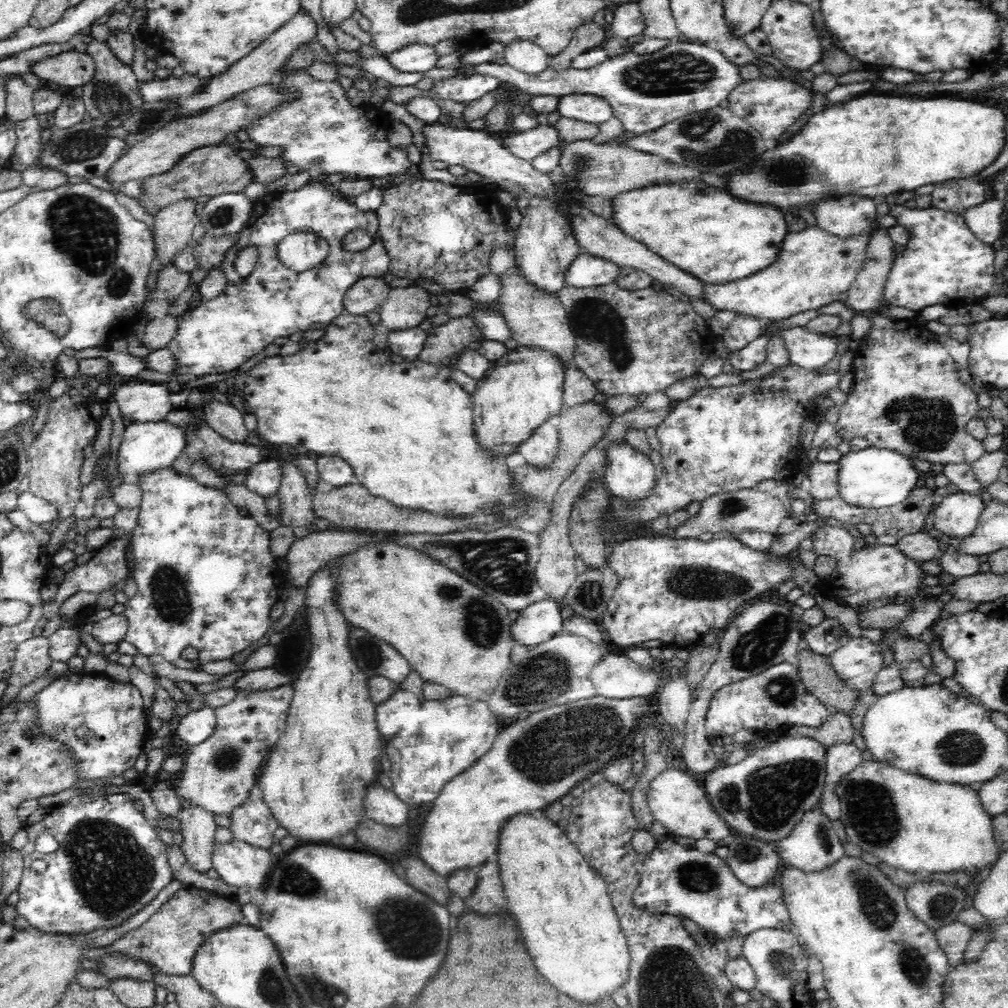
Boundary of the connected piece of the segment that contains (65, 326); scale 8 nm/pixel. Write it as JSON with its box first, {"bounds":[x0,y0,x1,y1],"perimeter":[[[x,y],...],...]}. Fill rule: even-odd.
{"bounds":[23,299,70,337],"perimeter":[[[36,299],[23,306],[23,315],[35,323],[42,324],[58,337],[70,330],[70,319],[62,311],[56,299]]]}

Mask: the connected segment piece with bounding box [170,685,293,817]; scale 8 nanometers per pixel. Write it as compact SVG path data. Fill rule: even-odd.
M293 685L277 686L270 690L254 690L254 692L238 690L234 700L215 708L214 732L200 744L188 746L188 756L184 756L186 766L184 774L180 774L180 784L173 786L170 782L172 788L176 788L178 798L182 799L182 802L194 803L194 806L202 807L213 815L230 817L230 812L246 801L251 796L251 789L257 785L256 778L259 777L260 766L264 766L262 762L267 760L268 754L273 751L272 748L277 743L276 740L285 731L292 699Z

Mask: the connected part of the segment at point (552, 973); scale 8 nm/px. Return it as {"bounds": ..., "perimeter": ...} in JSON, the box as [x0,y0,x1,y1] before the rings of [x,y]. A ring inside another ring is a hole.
{"bounds":[495,812,630,1004],"perimeter":[[[518,812],[502,824],[499,848],[495,860],[499,863],[501,880],[509,912],[523,936],[525,947],[538,972],[560,992],[582,1004],[594,1004],[602,996],[614,994],[616,988],[624,988],[630,975],[630,947],[622,934],[619,917],[607,891],[607,883],[591,869],[586,858],[574,847],[568,836],[550,822],[550,819],[534,818],[527,812]]]}

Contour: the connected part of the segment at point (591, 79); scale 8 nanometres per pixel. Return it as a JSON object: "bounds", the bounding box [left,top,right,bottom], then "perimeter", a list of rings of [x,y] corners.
{"bounds":[471,40,742,134],"perimeter":[[[678,40],[653,53],[628,52],[610,57],[597,67],[579,71],[546,68],[540,74],[526,74],[509,64],[484,63],[471,66],[474,72],[494,76],[509,87],[534,95],[566,96],[592,94],[601,96],[612,107],[613,116],[622,122],[623,132],[644,134],[691,112],[710,110],[726,100],[736,84],[742,82],[739,65],[719,51],[717,46]]]}

